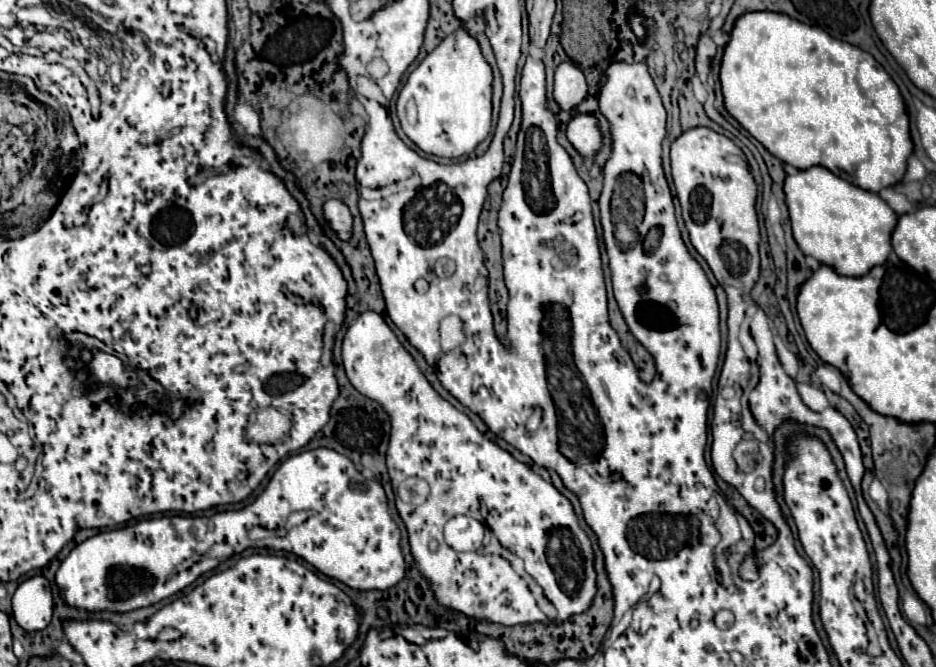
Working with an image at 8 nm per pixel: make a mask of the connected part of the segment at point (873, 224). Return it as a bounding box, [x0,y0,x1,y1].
[784,167,896,277]

